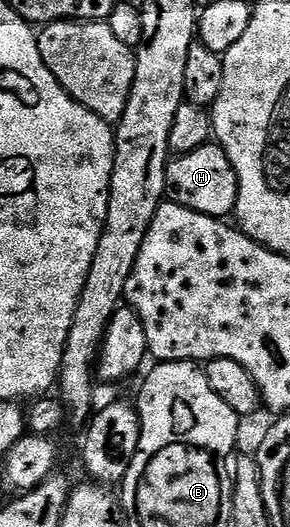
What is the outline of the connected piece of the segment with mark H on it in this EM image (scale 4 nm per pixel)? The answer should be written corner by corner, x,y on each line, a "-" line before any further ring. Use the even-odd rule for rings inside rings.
211,142
200,146
200,150
174,156
166,166
166,196
173,203
205,216
229,217
238,201
238,179
221,144

